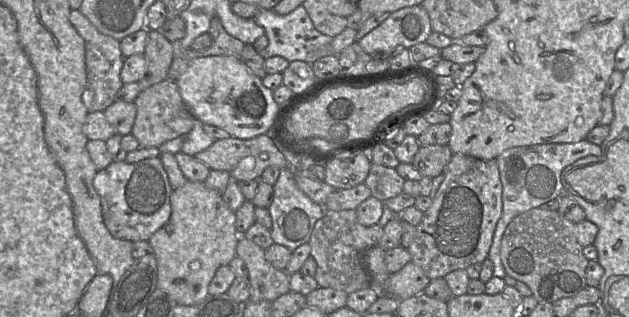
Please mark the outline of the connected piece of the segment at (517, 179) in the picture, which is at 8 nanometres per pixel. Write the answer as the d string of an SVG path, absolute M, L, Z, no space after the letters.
M586 139L576 143L549 143L512 147L504 150L497 158L502 183L503 210L497 222L492 245L489 251L493 263L493 274L504 278L507 274L501 262L500 246L505 229L517 215L540 207L548 201L566 196L562 195L561 173L565 167L588 155L601 155L601 147Z

